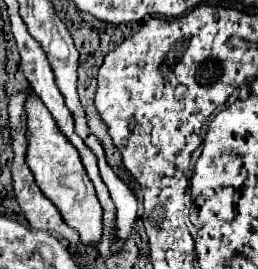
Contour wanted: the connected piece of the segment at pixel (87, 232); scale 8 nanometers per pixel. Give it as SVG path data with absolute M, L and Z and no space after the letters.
M29 90L29 100L25 104L25 110L27 110L27 140L29 140L27 166L35 174L37 186L59 208L63 220L79 232L83 242L91 242L91 244L99 242L103 232L101 204L97 202L93 184L89 182L89 176L85 174L85 168L81 164L77 150L57 130L57 124L49 116L49 110L43 106L43 102L35 96L33 90Z

